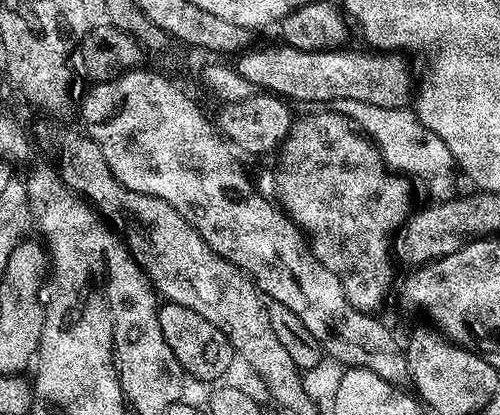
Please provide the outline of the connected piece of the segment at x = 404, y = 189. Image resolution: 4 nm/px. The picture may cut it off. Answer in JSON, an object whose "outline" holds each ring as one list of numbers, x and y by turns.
{"outline":[[308,111,305,117,297,116,285,134,282,144,279,146,280,170,276,173,276,193,280,196,279,208,287,214,289,220,296,224,297,229,304,234,312,246,312,254,317,261,321,261,326,268,334,273,344,288,344,295,350,304,361,313,372,313,384,301,384,296,392,289,392,261,393,254,390,252,390,238,408,220,413,212,412,189,408,186,409,178,399,172,393,172,384,164,376,145,360,129,353,124,349,117,343,117,339,112,331,111]]}

